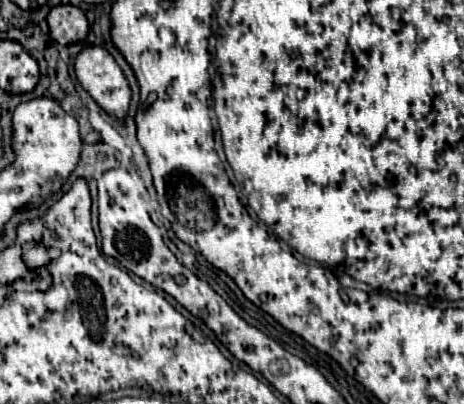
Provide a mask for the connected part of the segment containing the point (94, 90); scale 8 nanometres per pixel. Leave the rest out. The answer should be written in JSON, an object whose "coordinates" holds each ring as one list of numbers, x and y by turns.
{"coordinates":[[83,48,75,58,75,74,79,84,105,112,117,118,127,114,131,88,109,52,103,48]]}

